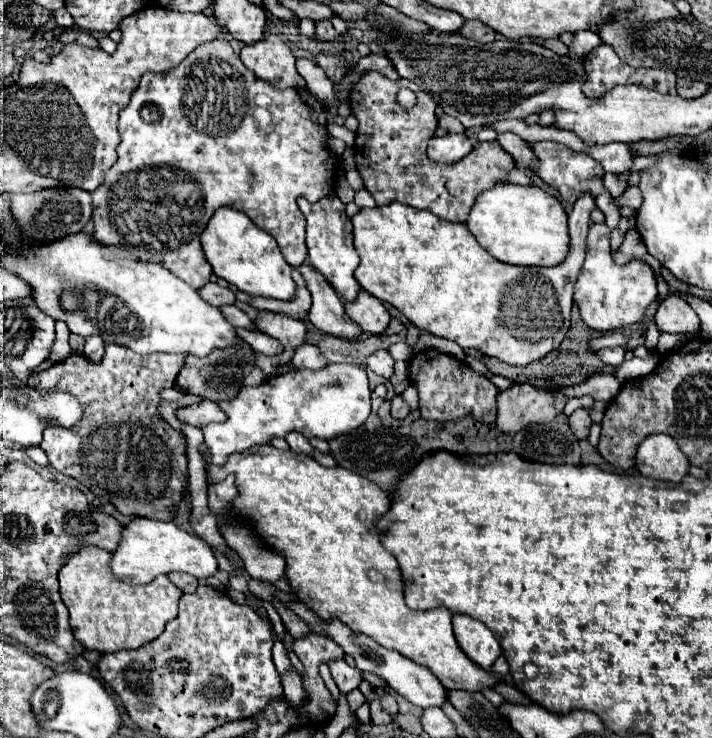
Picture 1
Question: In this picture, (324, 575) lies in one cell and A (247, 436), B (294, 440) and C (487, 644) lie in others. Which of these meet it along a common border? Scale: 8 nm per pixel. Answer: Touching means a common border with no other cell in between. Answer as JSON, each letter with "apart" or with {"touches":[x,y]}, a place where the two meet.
{"A":{"touches":[237,452]},"B":{"touches":[301,453]},"C":{"touches":[463,649]}}

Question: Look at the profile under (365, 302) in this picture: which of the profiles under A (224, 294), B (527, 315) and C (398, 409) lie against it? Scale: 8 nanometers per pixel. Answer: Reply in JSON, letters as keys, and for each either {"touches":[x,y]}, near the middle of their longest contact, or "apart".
{"A":"apart","B":{"touches":[372,295]},"C":"apart"}

